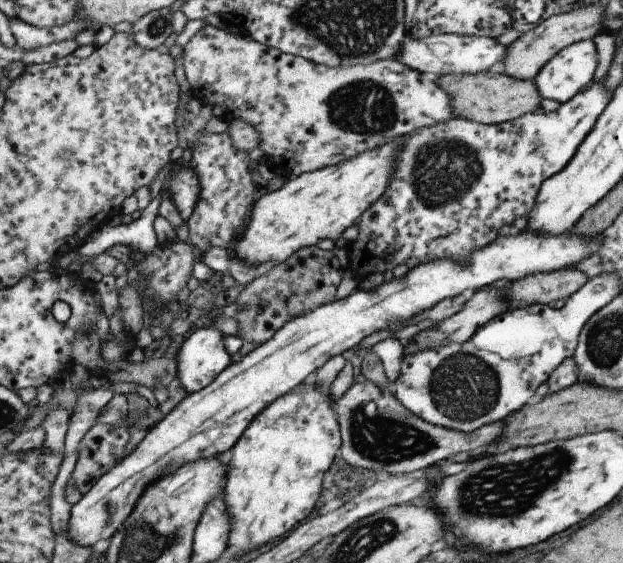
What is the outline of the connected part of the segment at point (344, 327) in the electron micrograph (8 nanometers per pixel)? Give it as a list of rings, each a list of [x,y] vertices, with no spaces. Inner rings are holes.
[[[514,231],[507,237],[498,237],[485,249],[475,251],[466,265],[455,263],[450,259],[439,259],[431,263],[424,263],[415,267],[404,276],[402,280],[392,280],[384,283],[374,292],[357,290],[346,299],[315,308],[312,312],[292,319],[285,324],[268,342],[255,347],[243,359],[230,363],[216,381],[211,382],[205,389],[194,394],[188,394],[181,400],[155,427],[152,427],[146,436],[136,445],[136,448],[116,467],[101,476],[95,485],[72,507],[68,538],[78,543],[78,546],[92,547],[101,541],[109,541],[118,533],[125,522],[137,508],[139,501],[145,496],[144,490],[154,482],[168,474],[174,474],[184,464],[195,463],[201,459],[216,457],[222,452],[228,452],[237,445],[246,429],[253,424],[252,420],[268,408],[276,399],[289,395],[312,379],[314,372],[324,366],[332,357],[344,354],[349,348],[360,344],[366,336],[374,334],[380,328],[390,330],[400,321],[409,321],[418,313],[435,307],[442,301],[458,297],[466,291],[479,291],[482,286],[488,286],[494,280],[506,278],[510,282],[534,274],[547,273],[564,269],[564,266],[578,262],[581,258],[597,251],[601,241],[601,234],[594,239],[583,239],[580,236],[570,235],[541,235],[530,231]]]

